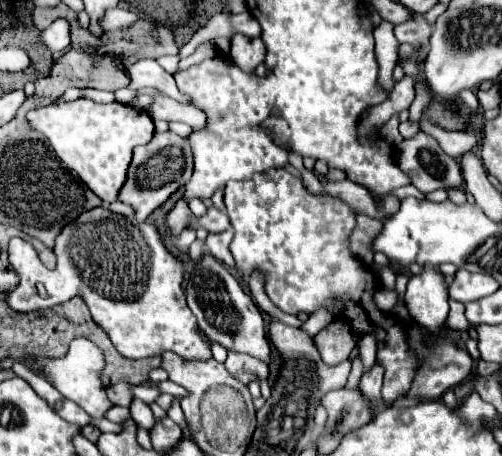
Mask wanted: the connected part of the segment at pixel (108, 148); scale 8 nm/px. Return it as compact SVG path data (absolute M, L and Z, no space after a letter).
M83 98L29 110L27 122L35 132L43 134L49 140L55 154L71 170L77 172L77 176L95 196L103 200L103 204L111 204L117 200L117 192L127 176L133 148L137 144L147 144L155 128L145 110L129 108L119 102L95 104Z

